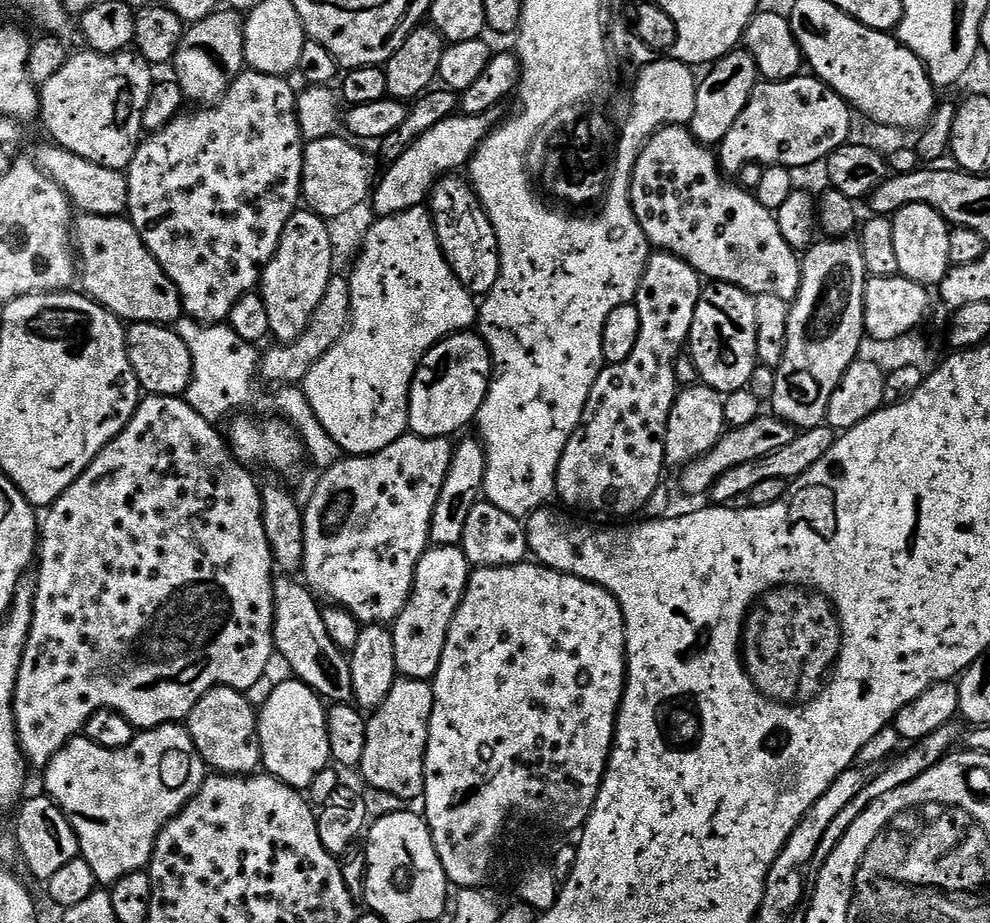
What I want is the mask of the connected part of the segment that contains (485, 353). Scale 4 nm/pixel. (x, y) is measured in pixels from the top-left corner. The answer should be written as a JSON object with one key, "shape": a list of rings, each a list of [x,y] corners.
{"shape":[[[465,330],[439,340],[424,356],[412,380],[412,389],[408,395],[408,432],[422,438],[455,437],[455,432],[462,431],[471,420],[473,423],[479,417],[480,407],[488,397],[488,385],[493,379],[492,352],[483,335],[476,333],[475,336],[472,330]]]}

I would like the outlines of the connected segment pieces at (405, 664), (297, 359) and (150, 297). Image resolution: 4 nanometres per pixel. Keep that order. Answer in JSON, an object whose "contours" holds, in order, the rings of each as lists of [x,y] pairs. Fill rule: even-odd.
{"contours":[[[[451,544],[450,546],[432,546],[428,551],[422,554],[422,558],[418,562],[416,567],[416,573],[414,574],[414,582],[412,583],[412,593],[410,598],[406,602],[406,606],[398,614],[398,618],[393,620],[390,625],[390,631],[394,638],[394,662],[396,663],[396,671],[405,680],[427,680],[431,681],[435,676],[438,666],[442,662],[442,650],[446,650],[446,634],[450,630],[450,622],[454,618],[454,614],[458,610],[458,606],[462,602],[464,597],[464,591],[468,589],[468,577],[470,575],[470,565],[466,558],[466,554],[460,546]]],[[[333,274],[326,286],[326,294],[322,294],[322,302],[318,302],[318,310],[314,310],[312,321],[300,335],[298,348],[296,344],[280,344],[268,353],[259,357],[259,379],[273,386],[299,385],[306,378],[310,366],[331,350],[348,332],[352,323],[352,291],[348,285],[349,277],[344,274]],[[300,348],[300,352],[296,352]]],[[[77,215],[74,220],[74,252],[78,257],[78,276],[82,284],[84,280],[83,291],[106,311],[120,317],[121,321],[172,326],[185,315],[178,286],[174,286],[166,270],[162,270],[154,254],[150,254],[138,230],[134,230],[132,221],[124,216]]]]}

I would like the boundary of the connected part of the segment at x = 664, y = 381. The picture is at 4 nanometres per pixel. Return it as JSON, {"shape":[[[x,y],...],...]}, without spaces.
{"shape":[[[659,250],[649,255],[634,301],[640,314],[638,342],[634,344],[634,350],[630,352],[630,358],[626,358],[626,362],[608,364],[601,368],[594,382],[594,390],[590,390],[590,398],[584,407],[580,425],[574,430],[570,442],[566,442],[564,453],[558,462],[556,496],[561,500],[561,505],[584,514],[605,512],[608,515],[605,517],[608,518],[628,518],[631,517],[628,516],[631,512],[639,513],[643,510],[655,488],[662,484],[660,475],[666,472],[664,439],[670,410],[678,391],[675,363],[685,351],[688,336],[692,333],[694,310],[698,306],[701,291],[700,273],[694,271],[681,256]]]}

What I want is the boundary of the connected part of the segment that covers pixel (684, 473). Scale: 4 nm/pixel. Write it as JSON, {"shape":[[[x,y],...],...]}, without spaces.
{"shape":[[[762,414],[754,418],[754,422],[749,422],[747,426],[728,428],[718,442],[718,446],[714,446],[714,450],[684,465],[679,473],[680,484],[692,496],[700,496],[703,492],[704,495],[711,493],[714,482],[718,482],[718,478],[726,474],[726,470],[734,466],[742,466],[742,462],[754,462],[758,458],[766,458],[766,454],[774,454],[774,450],[794,442],[797,435],[797,429],[775,414]]]}

